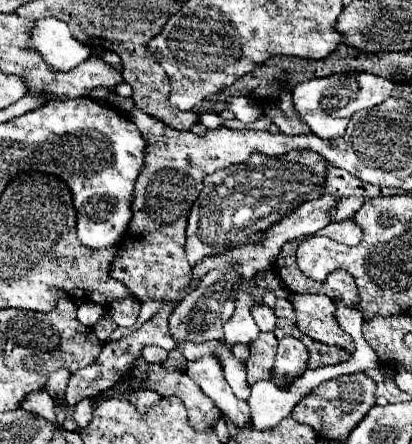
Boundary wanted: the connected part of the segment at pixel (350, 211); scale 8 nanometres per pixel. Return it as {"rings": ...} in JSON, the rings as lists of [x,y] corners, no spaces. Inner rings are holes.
{"rings":[[[344,196],[336,202],[336,206],[330,208],[330,222],[342,222],[348,220],[356,214],[356,210],[362,208],[362,204],[366,202],[366,196]]]}

